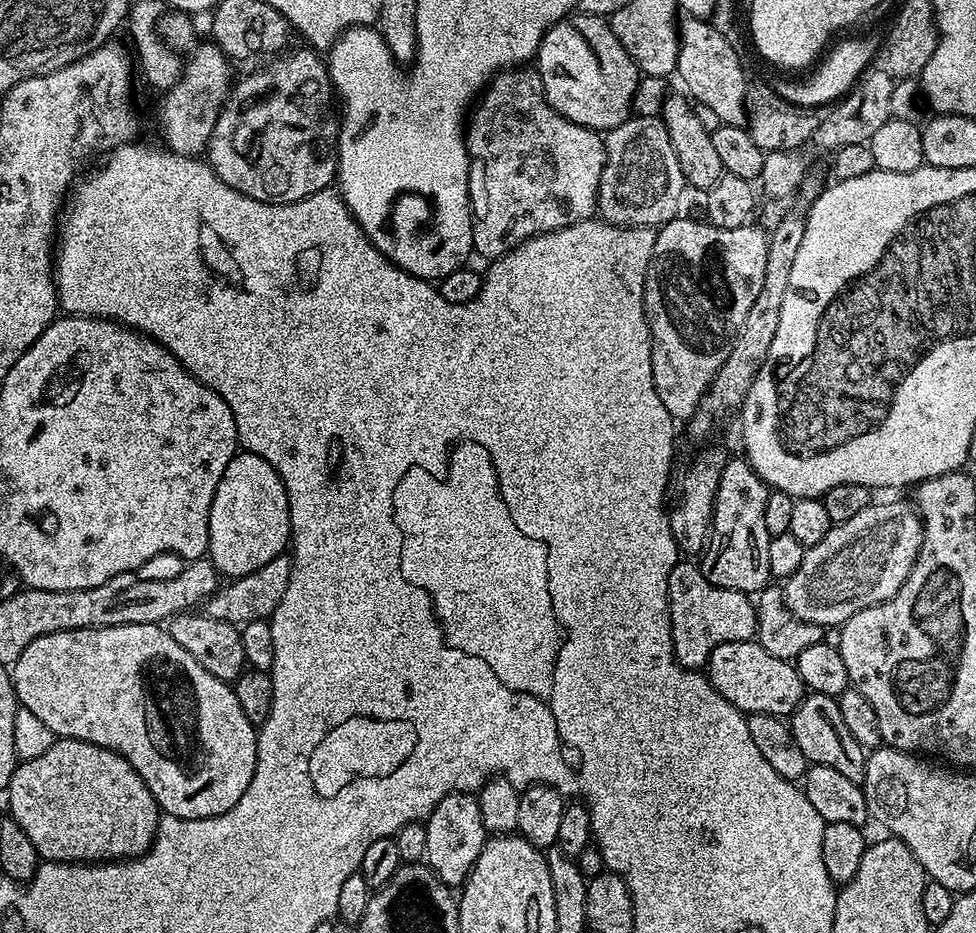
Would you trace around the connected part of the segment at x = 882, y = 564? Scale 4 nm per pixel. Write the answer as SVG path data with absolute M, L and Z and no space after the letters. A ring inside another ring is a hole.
M888 500L885 504L870 503L866 510L850 518L850 522L833 524L818 546L805 548L802 566L798 566L798 570L794 570L794 574L790 574L782 584L786 606L794 616L806 622L821 626L845 624L850 617L858 614L858 610L866 610L866 606L881 604L898 594L918 558L923 541L924 523L911 503L903 504L900 500Z

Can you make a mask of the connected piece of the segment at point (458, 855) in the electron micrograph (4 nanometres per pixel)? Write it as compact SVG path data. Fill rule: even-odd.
M449 792L438 806L428 815L424 824L426 830L426 854L424 860L432 873L449 886L463 885L470 874L478 854L486 839L482 810L478 806L476 796L470 792Z

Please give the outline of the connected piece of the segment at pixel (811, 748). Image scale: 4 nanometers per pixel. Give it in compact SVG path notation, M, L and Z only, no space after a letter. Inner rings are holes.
M817 692L805 695L802 703L790 717L790 729L794 741L809 764L834 766L834 770L842 770L846 778L857 782L863 781L866 749L850 735L846 721L842 718L840 701L837 697Z

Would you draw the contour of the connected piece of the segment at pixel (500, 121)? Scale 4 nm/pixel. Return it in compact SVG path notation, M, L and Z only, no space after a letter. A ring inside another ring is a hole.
M517 66L505 71L496 73L488 82L475 105L474 114L469 115L466 120L466 139L468 142L468 193L470 202L476 206L480 200L484 205L479 205L472 221L472 247L475 255L485 256L485 261L491 262L505 256L512 248L516 248L531 236L541 236L544 232L553 232L559 228L565 228L571 224L576 224L580 220L593 219L597 211L596 195L600 179L604 173L604 163L606 162L606 150L604 149L604 136L596 132L593 128L578 126L570 122L562 114L558 114L548 105L548 99L544 96L544 87L539 71L532 66Z

